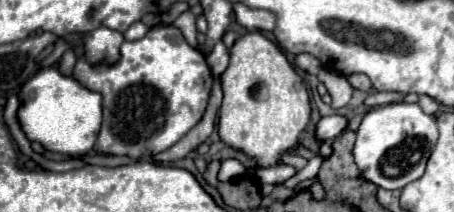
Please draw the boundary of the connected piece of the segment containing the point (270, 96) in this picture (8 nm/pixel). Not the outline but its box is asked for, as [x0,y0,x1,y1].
[218,30,310,166]

